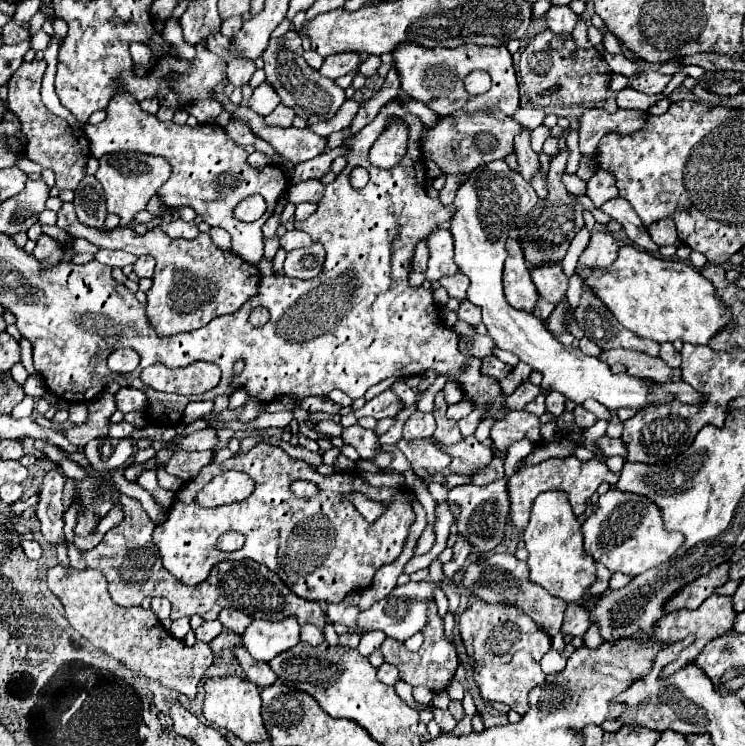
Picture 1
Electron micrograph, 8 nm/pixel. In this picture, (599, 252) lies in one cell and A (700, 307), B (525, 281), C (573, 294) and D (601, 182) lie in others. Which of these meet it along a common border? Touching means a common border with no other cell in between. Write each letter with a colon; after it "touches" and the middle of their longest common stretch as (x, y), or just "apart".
A: touches (603, 267)
B: apart
C: touches (579, 276)
D: apart

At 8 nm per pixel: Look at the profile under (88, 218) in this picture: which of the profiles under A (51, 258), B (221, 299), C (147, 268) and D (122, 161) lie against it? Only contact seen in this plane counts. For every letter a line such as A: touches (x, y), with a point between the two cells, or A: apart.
A: apart
B: touches (85, 224)
C: apart
D: touches (103, 192)

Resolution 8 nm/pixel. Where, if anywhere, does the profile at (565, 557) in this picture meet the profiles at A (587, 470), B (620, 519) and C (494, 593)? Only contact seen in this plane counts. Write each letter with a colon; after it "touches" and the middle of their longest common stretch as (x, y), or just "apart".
A: touches (549, 490)
B: touches (583, 546)
C: touches (532, 581)

